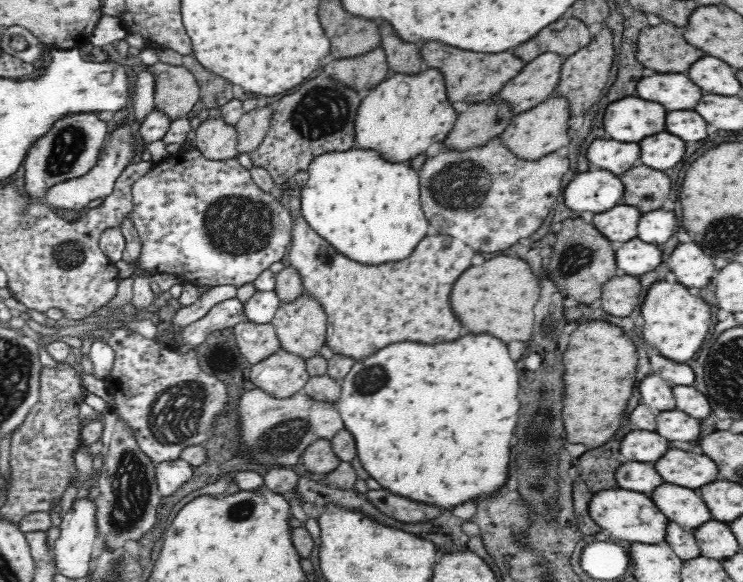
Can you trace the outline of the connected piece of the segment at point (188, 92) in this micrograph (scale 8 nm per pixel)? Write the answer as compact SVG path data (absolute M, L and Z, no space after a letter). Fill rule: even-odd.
M162 62L152 65L141 64L141 70L150 71L154 77L154 111L164 113L170 118L170 122L185 117L196 102L199 100L198 83L194 75L184 68L184 66L172 66Z

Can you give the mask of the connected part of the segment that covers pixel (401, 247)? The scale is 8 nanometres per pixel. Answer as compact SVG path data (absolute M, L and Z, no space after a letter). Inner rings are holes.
M348 149L324 153L312 160L306 170L309 179L300 192L302 217L318 237L336 252L363 266L382 266L412 256L420 240L427 236L429 220L421 207L419 173L409 164L390 164L372 150Z

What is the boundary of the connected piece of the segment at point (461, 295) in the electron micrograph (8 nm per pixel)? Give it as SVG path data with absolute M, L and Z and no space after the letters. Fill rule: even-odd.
M498 256L482 266L472 266L468 272L464 272L454 284L450 304L454 314L468 328L470 334L488 332L494 338L510 344L514 340L530 340L538 296L538 277L530 272L528 264L520 258Z

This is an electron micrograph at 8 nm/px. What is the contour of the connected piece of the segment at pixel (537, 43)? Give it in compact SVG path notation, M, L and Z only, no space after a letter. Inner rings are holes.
M572 17L552 23L538 36L534 36L527 43L519 44L512 53L522 59L524 64L532 62L545 52L556 53L566 59L591 42L588 25Z

